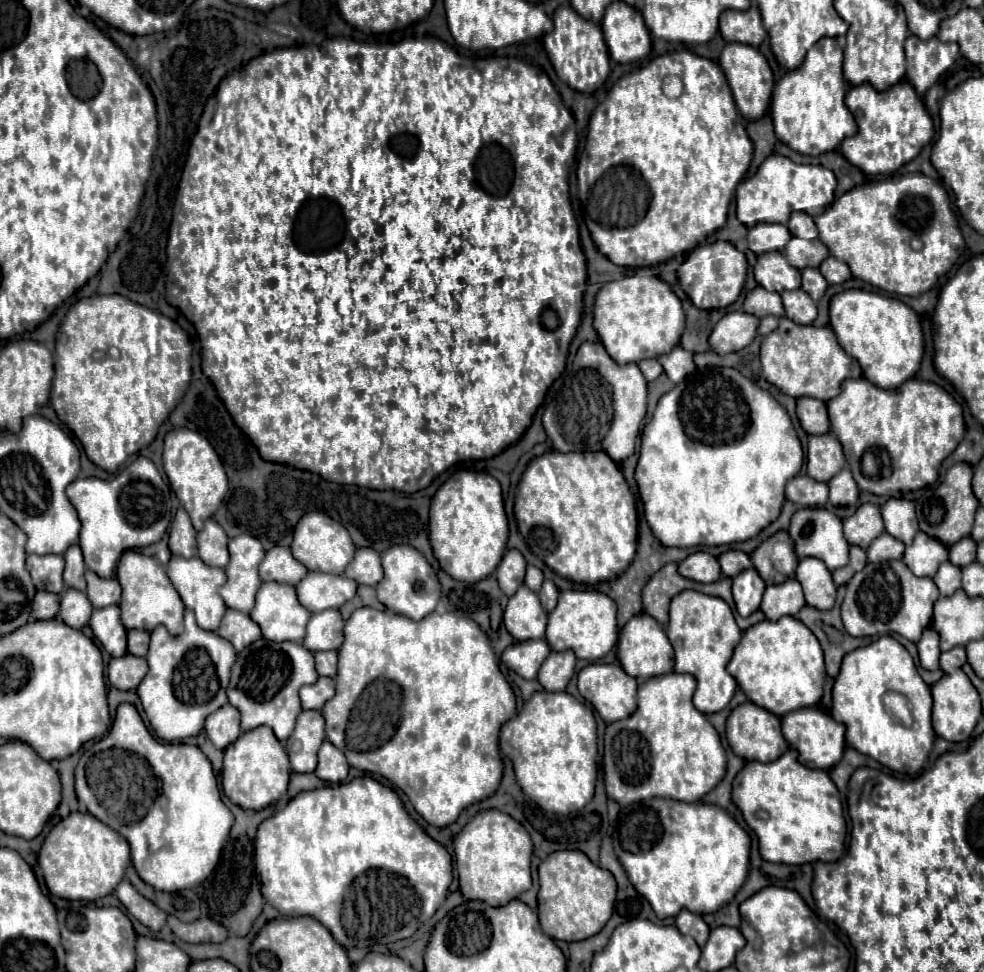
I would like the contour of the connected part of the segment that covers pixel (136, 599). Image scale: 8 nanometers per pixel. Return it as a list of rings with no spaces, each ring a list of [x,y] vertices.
[[[128,551],[124,557],[118,561],[116,577],[122,585],[122,601],[120,601],[120,611],[122,611],[122,621],[126,629],[144,629],[152,631],[156,625],[164,625],[170,635],[180,635],[184,631],[182,627],[182,617],[184,617],[184,603],[176,589],[172,587],[164,565],[160,565],[154,557],[142,555],[138,551]]]

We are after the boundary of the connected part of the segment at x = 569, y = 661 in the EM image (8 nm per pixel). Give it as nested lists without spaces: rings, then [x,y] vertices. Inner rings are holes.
[[[552,651],[538,673],[538,681],[546,691],[564,691],[576,669],[576,655],[572,651]]]

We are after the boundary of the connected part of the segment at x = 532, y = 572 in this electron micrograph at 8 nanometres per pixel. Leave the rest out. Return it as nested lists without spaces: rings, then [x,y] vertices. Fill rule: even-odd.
[[[528,565],[528,569],[526,569],[526,577],[524,577],[524,585],[528,585],[528,589],[532,589],[532,591],[536,593],[536,591],[540,591],[542,581],[544,581],[542,571],[540,571],[538,567],[534,567],[534,565]]]

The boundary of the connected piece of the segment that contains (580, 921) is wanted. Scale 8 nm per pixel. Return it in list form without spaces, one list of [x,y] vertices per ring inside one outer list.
[[[556,851],[550,853],[538,867],[538,917],[542,931],[566,943],[584,941],[606,925],[614,911],[616,881],[610,871],[594,865],[580,851]]]

